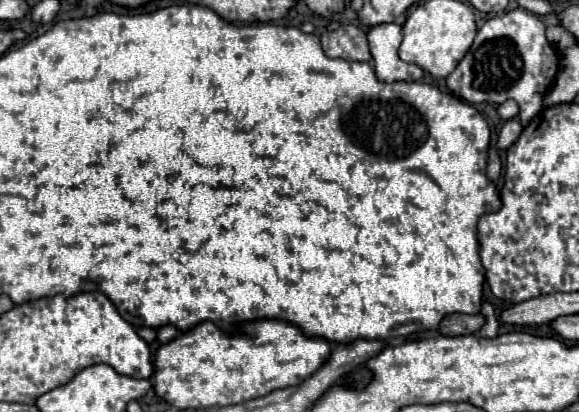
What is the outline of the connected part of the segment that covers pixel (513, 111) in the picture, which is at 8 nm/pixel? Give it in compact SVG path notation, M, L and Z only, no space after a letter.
M512 99L498 107L498 115L500 115L504 121L518 117L518 111L520 111L520 109L518 109L518 103L516 103L516 101L512 101Z

